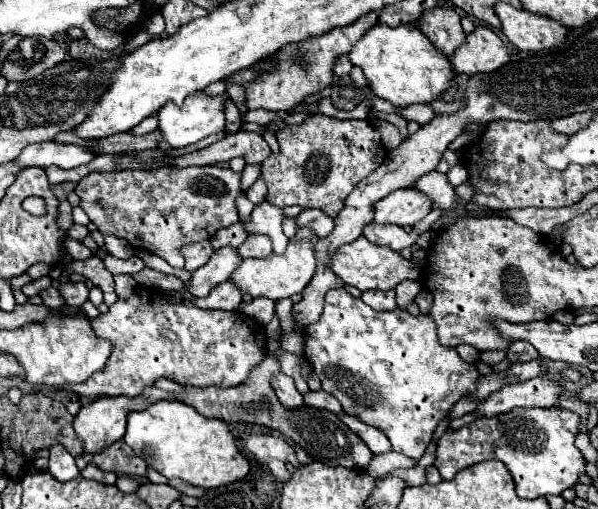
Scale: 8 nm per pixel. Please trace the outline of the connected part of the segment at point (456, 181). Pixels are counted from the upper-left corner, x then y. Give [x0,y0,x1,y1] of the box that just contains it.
[447,166,469,186]

